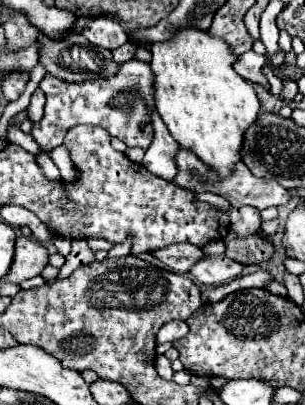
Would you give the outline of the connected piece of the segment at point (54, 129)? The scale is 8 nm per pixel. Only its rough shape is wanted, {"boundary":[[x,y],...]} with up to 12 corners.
{"boundary":[[149,62],[75,84],[45,74],[45,116],[31,130],[47,152],[77,124],[147,150],[155,110]]}

